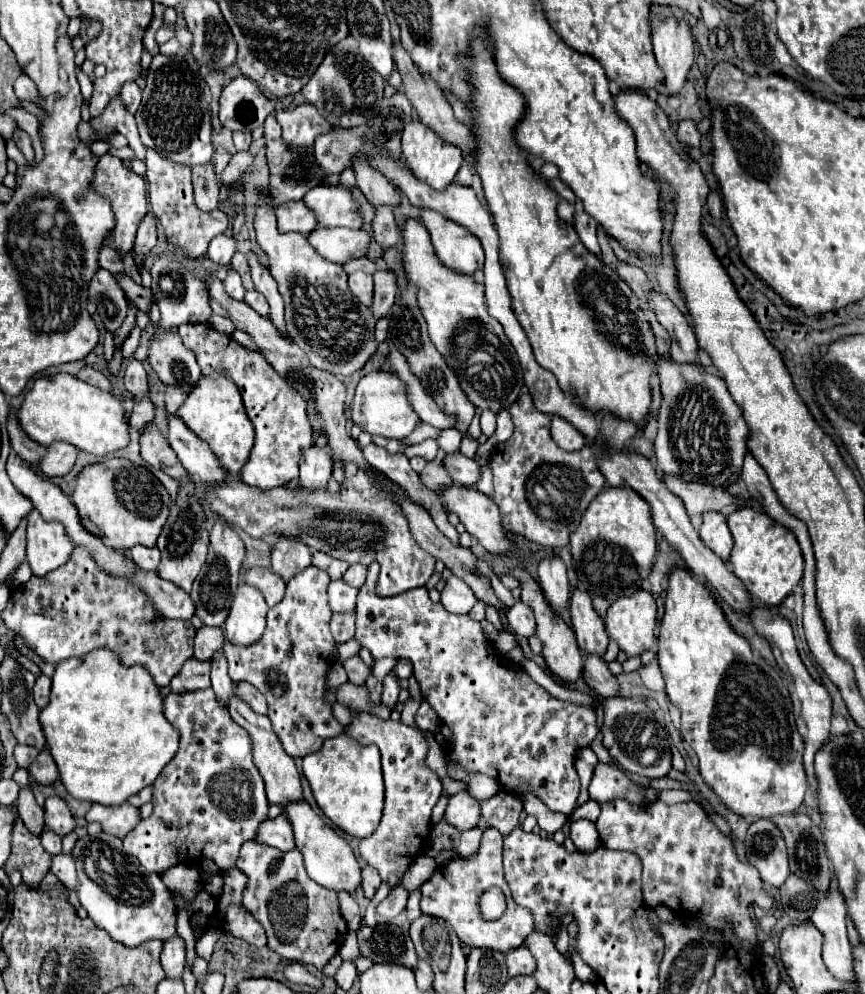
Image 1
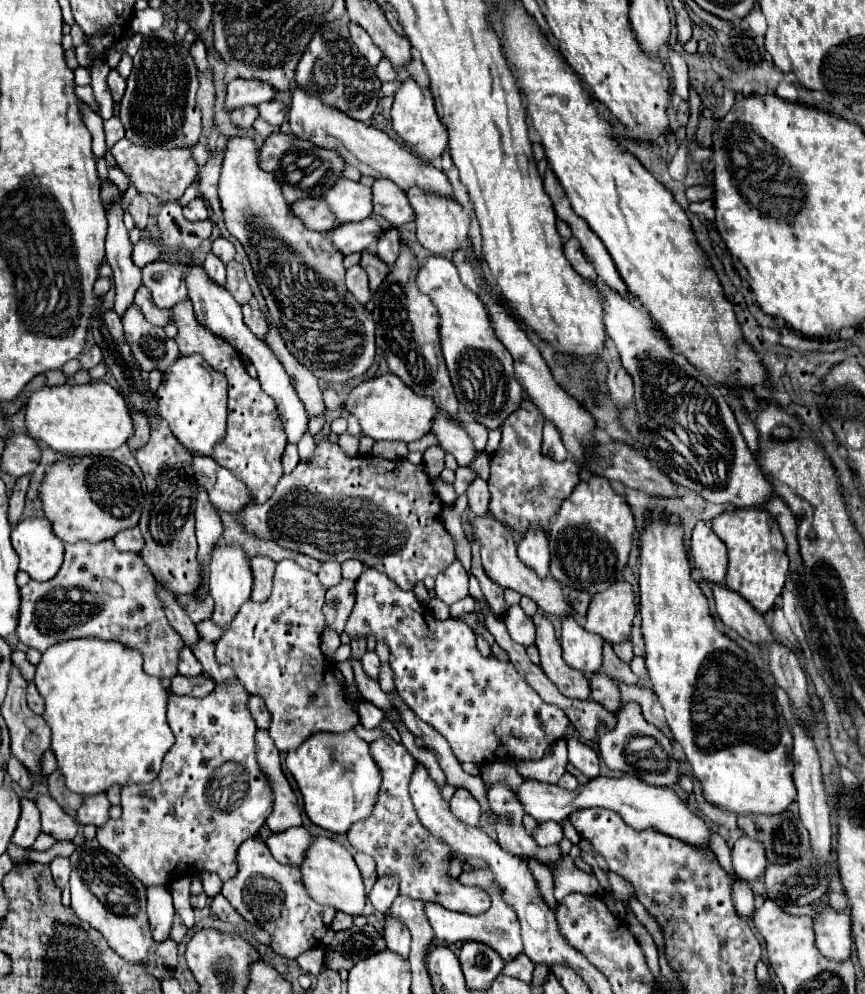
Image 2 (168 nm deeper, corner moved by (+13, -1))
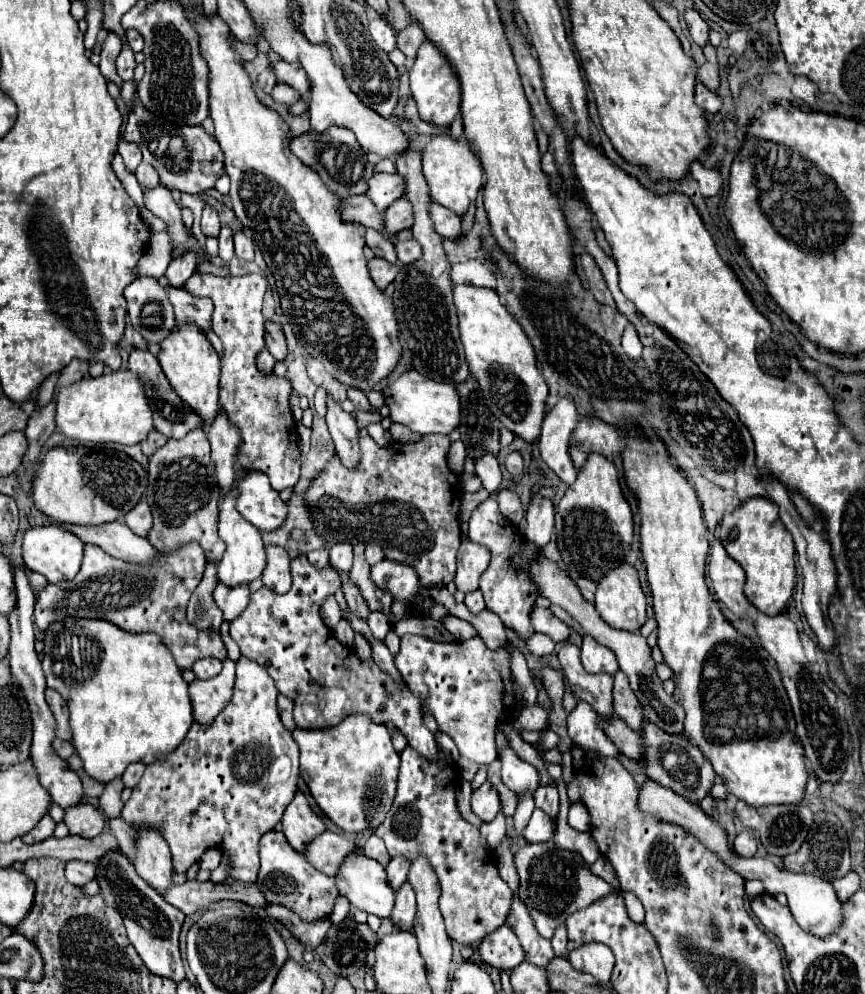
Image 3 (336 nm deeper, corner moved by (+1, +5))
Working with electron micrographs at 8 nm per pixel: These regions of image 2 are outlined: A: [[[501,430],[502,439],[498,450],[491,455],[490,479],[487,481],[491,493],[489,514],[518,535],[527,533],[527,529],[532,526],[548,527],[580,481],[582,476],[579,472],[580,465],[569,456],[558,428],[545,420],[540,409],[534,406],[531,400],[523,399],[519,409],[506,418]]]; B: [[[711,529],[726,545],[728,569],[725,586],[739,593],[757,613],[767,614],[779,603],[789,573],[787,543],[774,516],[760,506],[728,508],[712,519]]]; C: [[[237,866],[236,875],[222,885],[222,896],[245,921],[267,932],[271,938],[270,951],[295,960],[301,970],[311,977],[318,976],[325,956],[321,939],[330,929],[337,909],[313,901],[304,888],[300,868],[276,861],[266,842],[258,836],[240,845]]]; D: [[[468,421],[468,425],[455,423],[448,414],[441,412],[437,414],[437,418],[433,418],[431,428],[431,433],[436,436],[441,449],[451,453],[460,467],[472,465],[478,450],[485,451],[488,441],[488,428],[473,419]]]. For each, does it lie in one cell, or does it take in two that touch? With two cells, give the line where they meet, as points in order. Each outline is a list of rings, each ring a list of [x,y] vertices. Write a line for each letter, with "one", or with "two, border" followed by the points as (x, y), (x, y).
A: two, border (545, 420), (542, 426), (540, 451), (556, 461), (563, 461), (569, 457)
B: one
C: two, border (320, 944), (318, 943), (314, 947), (302, 952), (294, 959)
D: two, border (464, 425), (465, 432), (477, 450)

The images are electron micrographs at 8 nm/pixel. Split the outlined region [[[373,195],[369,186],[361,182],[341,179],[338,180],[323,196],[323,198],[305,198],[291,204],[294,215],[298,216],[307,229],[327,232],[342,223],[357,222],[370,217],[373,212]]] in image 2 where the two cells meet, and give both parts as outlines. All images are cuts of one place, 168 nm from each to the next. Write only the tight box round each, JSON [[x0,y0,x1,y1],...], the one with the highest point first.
[[323,180,373,224],[291,198,339,232]]

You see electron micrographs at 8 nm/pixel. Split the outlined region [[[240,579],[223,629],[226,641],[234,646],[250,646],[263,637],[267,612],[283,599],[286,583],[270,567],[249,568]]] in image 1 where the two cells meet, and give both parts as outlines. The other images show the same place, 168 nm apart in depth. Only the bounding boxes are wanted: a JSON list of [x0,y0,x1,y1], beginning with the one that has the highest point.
[[240,567,286,608],[223,580,269,646]]

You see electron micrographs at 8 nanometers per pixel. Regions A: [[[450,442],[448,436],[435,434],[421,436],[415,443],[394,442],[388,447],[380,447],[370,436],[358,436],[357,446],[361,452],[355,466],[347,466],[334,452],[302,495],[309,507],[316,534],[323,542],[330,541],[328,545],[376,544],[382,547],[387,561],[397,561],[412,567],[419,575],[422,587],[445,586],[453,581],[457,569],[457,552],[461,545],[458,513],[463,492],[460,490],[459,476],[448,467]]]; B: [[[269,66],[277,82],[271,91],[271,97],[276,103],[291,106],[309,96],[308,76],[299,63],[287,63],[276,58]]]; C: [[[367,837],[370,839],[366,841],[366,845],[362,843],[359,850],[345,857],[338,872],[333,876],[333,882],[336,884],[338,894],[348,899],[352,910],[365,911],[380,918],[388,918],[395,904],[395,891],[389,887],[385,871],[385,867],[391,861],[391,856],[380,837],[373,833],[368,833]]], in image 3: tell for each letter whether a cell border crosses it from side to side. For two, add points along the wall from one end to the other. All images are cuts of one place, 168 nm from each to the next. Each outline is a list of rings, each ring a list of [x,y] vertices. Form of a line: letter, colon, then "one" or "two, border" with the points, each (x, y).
A: one
B: two, border (277, 83), (287, 84), (303, 97)
C: two, border (359, 849), (372, 858), (384, 867)

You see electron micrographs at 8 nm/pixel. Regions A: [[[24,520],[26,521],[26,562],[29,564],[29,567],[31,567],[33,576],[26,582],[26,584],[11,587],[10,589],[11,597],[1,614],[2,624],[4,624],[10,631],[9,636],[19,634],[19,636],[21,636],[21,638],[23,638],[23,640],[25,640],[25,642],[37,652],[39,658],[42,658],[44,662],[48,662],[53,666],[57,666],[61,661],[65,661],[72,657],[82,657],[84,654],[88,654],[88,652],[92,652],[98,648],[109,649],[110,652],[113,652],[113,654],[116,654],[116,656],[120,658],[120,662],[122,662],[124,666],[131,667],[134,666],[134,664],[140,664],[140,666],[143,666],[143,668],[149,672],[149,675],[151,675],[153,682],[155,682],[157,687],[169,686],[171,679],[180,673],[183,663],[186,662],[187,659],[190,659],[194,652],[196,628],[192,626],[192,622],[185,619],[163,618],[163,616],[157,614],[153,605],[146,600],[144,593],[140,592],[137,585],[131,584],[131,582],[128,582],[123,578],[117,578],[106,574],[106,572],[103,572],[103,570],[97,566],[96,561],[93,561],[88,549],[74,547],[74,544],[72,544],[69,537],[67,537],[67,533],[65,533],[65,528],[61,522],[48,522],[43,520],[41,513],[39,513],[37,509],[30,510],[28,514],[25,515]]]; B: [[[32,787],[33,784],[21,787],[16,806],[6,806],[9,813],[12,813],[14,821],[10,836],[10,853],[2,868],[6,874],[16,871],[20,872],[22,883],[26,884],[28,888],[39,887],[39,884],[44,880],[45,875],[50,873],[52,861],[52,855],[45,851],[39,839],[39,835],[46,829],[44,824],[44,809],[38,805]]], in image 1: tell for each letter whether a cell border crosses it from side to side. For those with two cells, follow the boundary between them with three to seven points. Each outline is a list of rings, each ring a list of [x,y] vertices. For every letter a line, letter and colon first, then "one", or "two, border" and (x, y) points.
A: two, border (74, 547), (69, 557), (60, 566), (45, 575), (33, 575)
B: two, border (16, 806), (18, 815), (24, 825), (34, 834), (38, 835)

